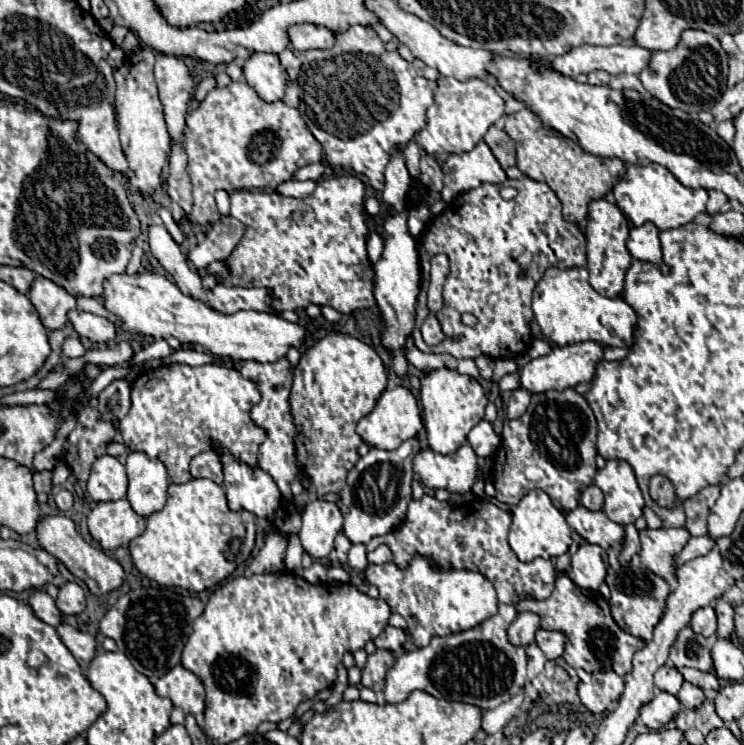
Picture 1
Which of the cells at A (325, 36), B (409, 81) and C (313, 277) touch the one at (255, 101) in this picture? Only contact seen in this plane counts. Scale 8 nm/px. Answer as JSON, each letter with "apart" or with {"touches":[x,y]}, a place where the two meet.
{"A":"apart","B":{"touches":[317,139]},"C":{"touches":[240,189]}}

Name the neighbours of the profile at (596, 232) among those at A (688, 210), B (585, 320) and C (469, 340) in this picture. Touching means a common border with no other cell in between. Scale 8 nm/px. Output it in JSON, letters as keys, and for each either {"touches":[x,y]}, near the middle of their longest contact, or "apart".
{"A":{"touches":[624,214]},"B":{"touches":[596,290]},"C":{"touches":[586,246]}}

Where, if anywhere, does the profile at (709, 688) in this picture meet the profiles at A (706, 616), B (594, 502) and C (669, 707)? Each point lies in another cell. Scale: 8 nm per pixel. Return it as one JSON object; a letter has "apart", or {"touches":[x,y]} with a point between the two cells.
{"A":"apart","B":"apart","C":"apart"}

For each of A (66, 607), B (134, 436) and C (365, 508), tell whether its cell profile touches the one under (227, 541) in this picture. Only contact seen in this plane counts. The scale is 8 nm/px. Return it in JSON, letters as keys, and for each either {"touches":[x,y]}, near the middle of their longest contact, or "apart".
{"A":"apart","B":{"touches":[181,482]},"C":"apart"}

